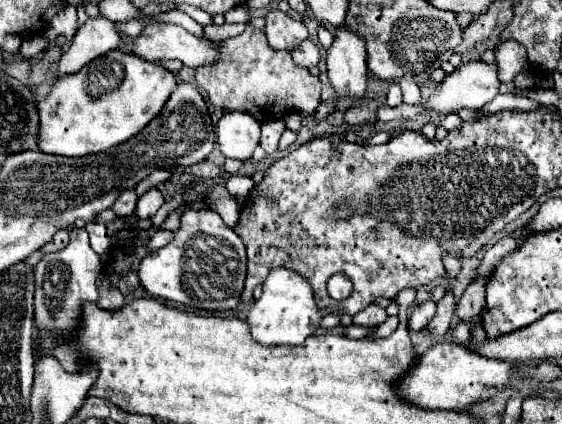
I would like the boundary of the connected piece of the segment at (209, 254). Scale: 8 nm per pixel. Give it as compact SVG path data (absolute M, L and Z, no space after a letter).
M187 210L175 240L147 254L139 266L141 286L155 298L183 302L201 310L231 310L239 304L247 272L245 244L211 210Z

